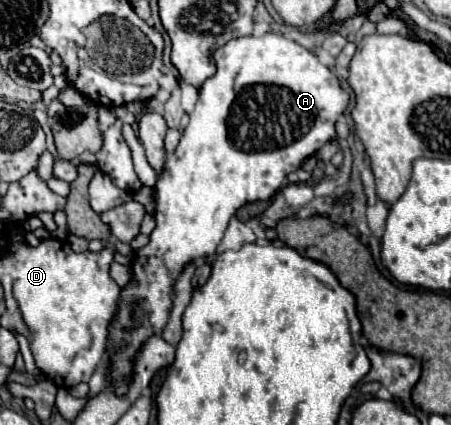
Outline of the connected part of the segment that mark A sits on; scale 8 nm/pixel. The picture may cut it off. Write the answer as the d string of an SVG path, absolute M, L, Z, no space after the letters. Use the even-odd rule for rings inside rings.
M253 31L250 36L234 38L234 40L226 42L224 46L220 46L220 48L214 52L214 58L216 58L216 68L218 68L218 70L216 70L216 74L214 74L212 78L208 78L208 80L202 84L202 88L200 88L200 98L198 98L198 102L196 102L196 106L194 106L194 112L190 114L190 122L188 122L188 126L186 126L186 130L184 130L184 134L182 134L182 138L180 138L180 144L178 144L176 152L174 152L172 156L168 156L168 160L166 160L166 170L158 176L158 182L156 182L156 186L154 186L154 200L156 200L154 218L156 218L156 228L154 228L154 232L150 234L150 244L144 246L144 248L140 248L140 250L136 252L136 256L134 256L134 262L132 262L134 280L132 280L132 284L130 284L128 288L122 290L122 300L120 300L120 304L118 304L118 314L114 316L114 322L112 322L112 328L110 328L110 336L108 336L108 354L110 354L110 360L112 360L112 364L110 364L110 380L116 382L116 394L118 394L118 396L126 394L126 384L122 384L122 382L124 382L124 378L130 378L130 376L132 376L132 358L134 358L134 354L138 352L138 348L142 346L142 342L144 342L148 336L156 334L158 330L162 330L162 328L166 326L168 308L172 306L172 300L170 300L170 296L172 296L172 286L174 286L178 274L182 272L184 264L188 264L190 260L198 260L198 258L206 258L206 256L214 254L216 248L218 248L218 244L222 242L222 236L224 236L224 232L226 232L226 228L228 228L230 218L236 214L238 208L242 208L244 204L256 202L256 200L270 200L270 198L282 188L282 184L284 184L284 180L286 180L286 176L288 176L290 172L296 172L308 156L312 156L312 154L314 154L318 148L322 148L326 142L334 140L334 138L336 138L336 120L338 120L338 116L344 114L344 110L346 110L348 104L350 104L350 94L340 86L340 82L338 82L338 78L332 74L332 70L326 68L324 64L320 64L314 52L306 50L304 46L300 46L300 44L294 42L294 40L284 38L282 34L266 32L266 34L258 36L258 32ZM258 136L270 136L270 142L262 142L262 138L258 138Z

